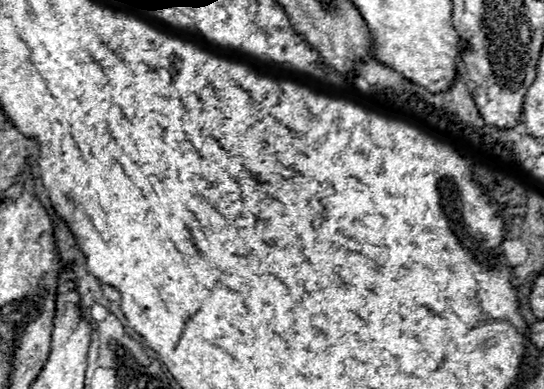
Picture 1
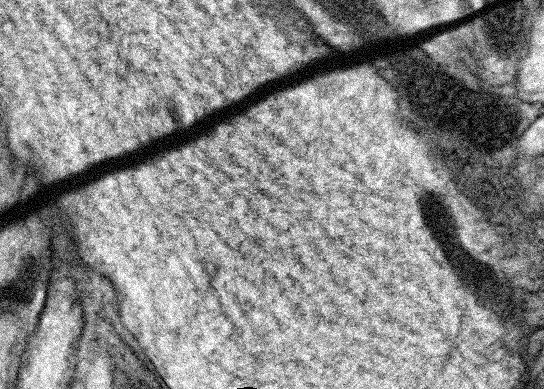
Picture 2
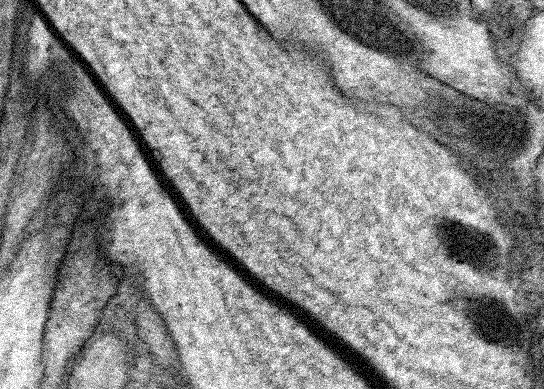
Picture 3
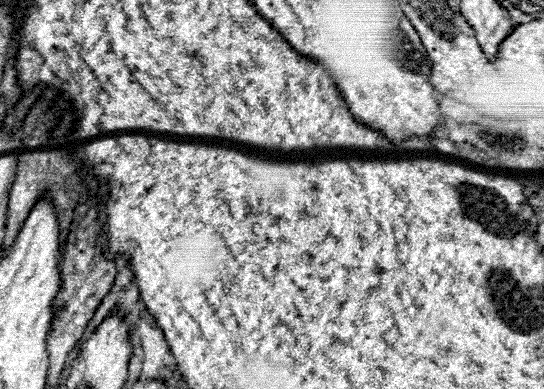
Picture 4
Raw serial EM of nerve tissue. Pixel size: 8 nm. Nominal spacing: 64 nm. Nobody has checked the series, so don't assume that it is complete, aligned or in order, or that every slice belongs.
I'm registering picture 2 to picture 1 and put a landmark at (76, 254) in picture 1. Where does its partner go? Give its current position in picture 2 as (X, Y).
(65, 241)

